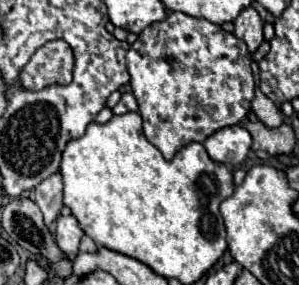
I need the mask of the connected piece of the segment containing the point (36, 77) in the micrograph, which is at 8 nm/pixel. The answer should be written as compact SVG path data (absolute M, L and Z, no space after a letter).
M52 40L44 44L24 66L20 78L26 90L44 90L52 84L66 86L72 82L74 54L64 40Z

